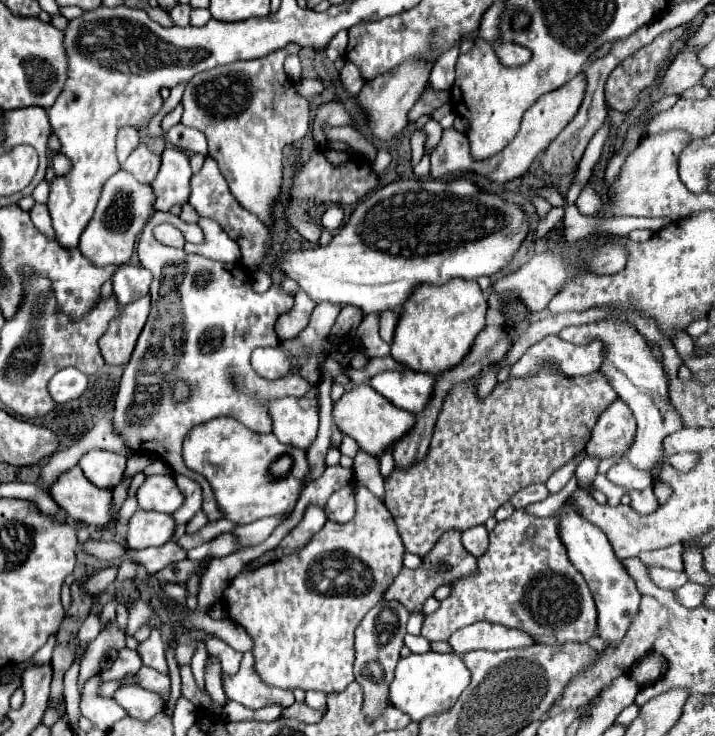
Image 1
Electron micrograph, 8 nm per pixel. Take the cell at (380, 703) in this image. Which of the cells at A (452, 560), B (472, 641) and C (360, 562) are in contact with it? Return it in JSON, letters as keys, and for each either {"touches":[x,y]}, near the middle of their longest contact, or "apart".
{"A":{"touches":[397,602]},"B":"apart","C":{"touches":[354,636]}}

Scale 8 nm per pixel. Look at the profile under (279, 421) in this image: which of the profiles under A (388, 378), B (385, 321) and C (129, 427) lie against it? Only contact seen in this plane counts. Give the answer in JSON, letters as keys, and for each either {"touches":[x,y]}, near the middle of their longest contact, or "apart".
{"A":"apart","B":"apart","C":{"touches":[278,398]}}

